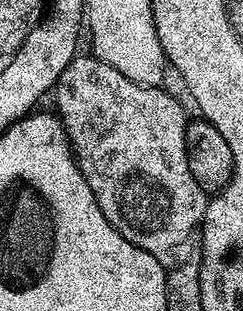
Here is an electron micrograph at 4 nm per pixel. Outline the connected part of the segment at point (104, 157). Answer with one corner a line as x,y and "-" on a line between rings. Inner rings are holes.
78,56
71,60
71,64
67,64
63,76
59,76
59,80
57,81
55,87
56,94
57,107
55,107
55,113
65,125
69,144
73,148
73,156
77,159
79,168
87,180
87,184
91,184
91,192
95,192
95,200
99,204
99,208
103,208
103,216
107,216
109,223
123,237
131,240
131,244
143,248
143,252
151,252
151,256
155,256
155,260
159,260
161,266
172,268
178,265
179,257
177,258
177,249
192,234
194,237
198,233
201,223
205,221
205,207
207,205
205,190
199,188
199,184
195,184
195,176
191,176
191,168
187,164
187,144
185,143
187,115
185,115
184,108
165,91
165,88
135,84
131,80
127,80
127,76
123,76
123,72
115,72
115,68
111,68
111,64
103,64
103,60
92,56
86,56
86,58
84,56

